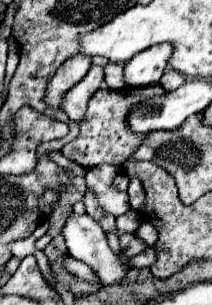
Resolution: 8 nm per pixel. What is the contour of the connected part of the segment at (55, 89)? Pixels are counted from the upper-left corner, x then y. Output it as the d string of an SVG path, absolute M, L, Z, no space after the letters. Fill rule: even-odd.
M77 53L73 57L69 57L63 67L59 67L55 71L55 75L51 77L51 81L47 83L47 91L45 91L45 103L51 109L61 109L63 97L65 93L75 87L89 71L91 67L91 57Z

